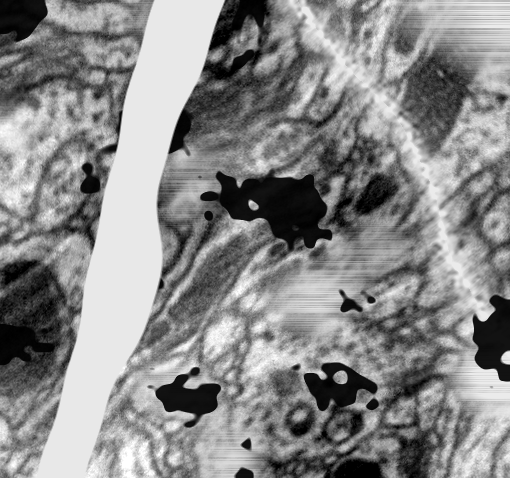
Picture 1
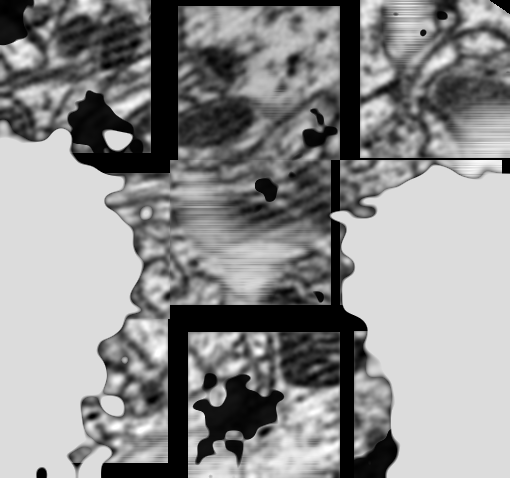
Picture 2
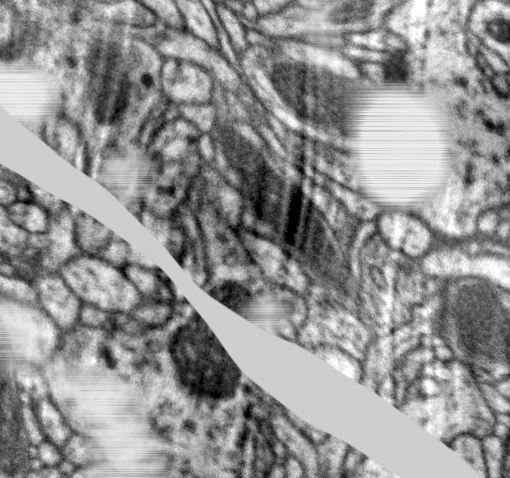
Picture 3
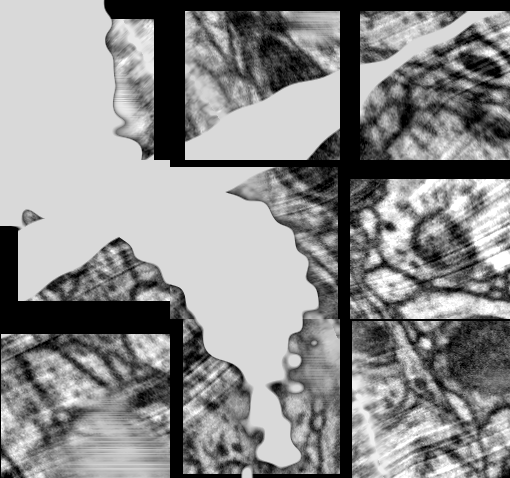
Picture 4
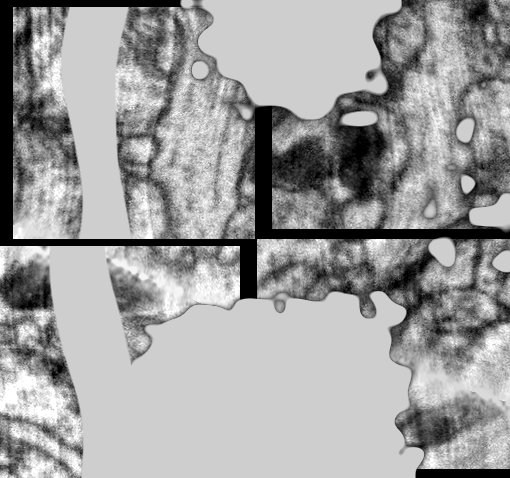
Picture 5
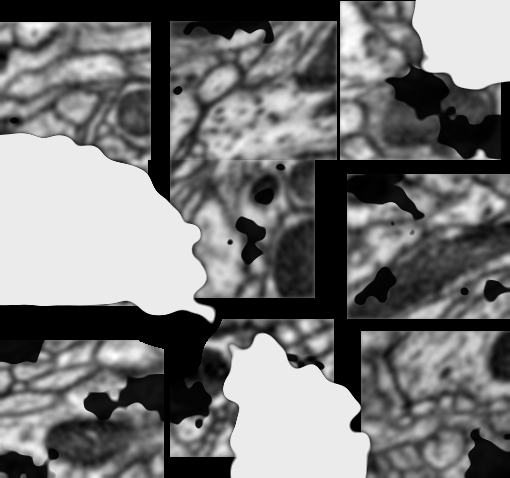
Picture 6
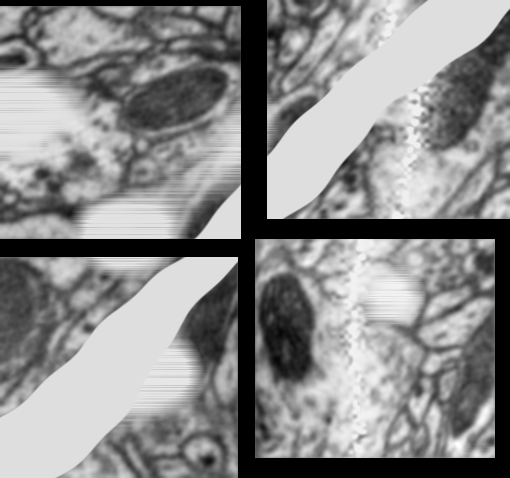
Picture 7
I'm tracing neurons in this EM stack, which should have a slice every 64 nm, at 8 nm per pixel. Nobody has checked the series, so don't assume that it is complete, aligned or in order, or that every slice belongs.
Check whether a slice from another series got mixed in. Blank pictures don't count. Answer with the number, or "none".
5

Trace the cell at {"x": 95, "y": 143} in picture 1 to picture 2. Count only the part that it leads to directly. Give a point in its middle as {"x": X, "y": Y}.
{"x": 291, "y": 42}

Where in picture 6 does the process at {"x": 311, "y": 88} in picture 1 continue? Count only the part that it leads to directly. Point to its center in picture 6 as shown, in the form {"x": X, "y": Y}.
{"x": 76, "y": 106}

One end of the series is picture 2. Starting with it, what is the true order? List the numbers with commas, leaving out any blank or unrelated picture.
2, 3, 6, 7, 4, 1

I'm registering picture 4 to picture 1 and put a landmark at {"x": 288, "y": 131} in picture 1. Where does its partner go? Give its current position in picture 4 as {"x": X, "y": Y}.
{"x": 238, "y": 84}

